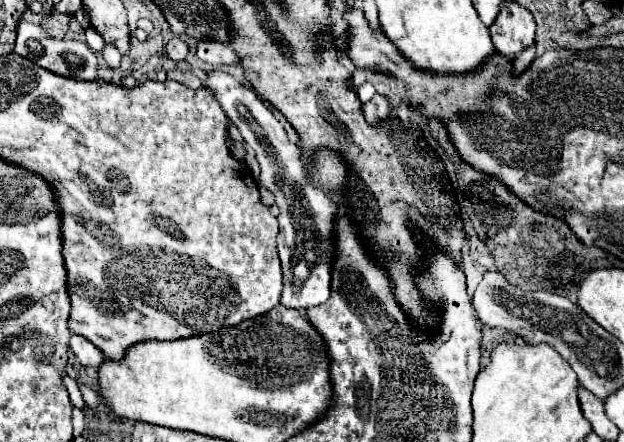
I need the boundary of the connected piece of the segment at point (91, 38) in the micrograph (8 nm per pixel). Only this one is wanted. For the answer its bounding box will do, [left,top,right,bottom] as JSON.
[85,28,105,51]

